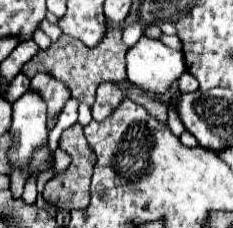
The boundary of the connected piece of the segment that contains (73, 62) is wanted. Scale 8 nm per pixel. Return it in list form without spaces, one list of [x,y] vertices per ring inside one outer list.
[[[108,26],[106,38],[96,48],[88,48],[86,44],[82,44],[82,42],[62,34],[62,38],[58,42],[54,42],[46,52],[40,50],[30,62],[26,62],[22,72],[28,78],[32,78],[38,72],[46,72],[46,74],[54,76],[56,80],[64,82],[78,102],[84,102],[84,104],[92,106],[98,84],[108,82],[108,80],[112,80],[112,82],[126,80],[126,60],[124,60],[124,54],[126,54],[128,48],[122,44],[120,36],[122,36],[120,28]]]

